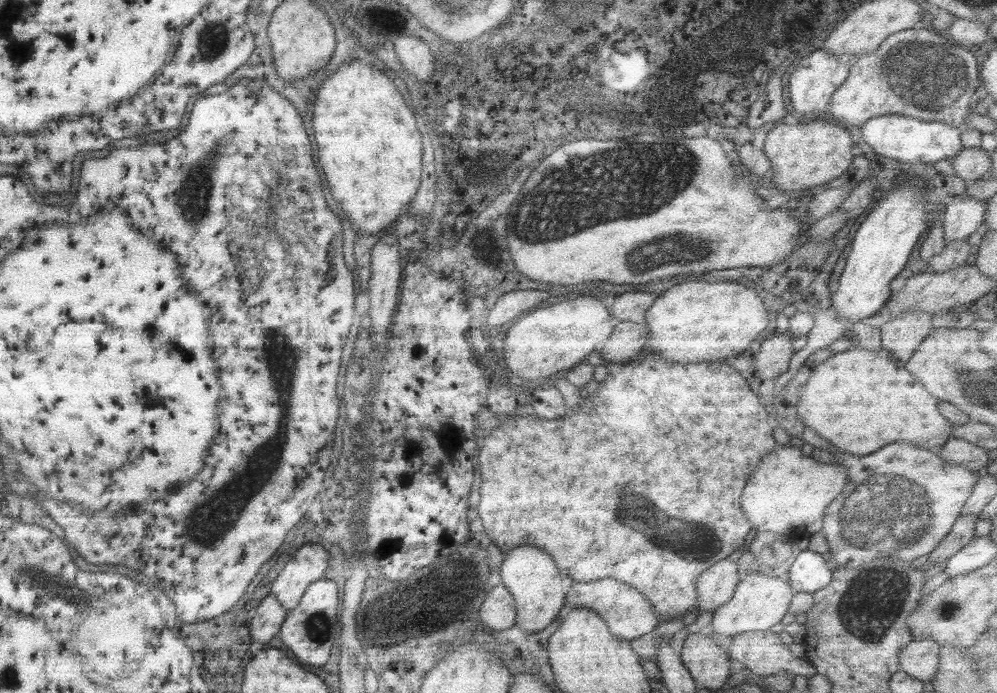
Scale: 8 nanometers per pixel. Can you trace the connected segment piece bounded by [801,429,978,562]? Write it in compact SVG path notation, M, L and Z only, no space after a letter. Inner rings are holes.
M804 429L801 440L813 448L835 454L837 462L847 470L847 480L841 492L823 512L819 531L827 543L828 552L843 550L845 546L851 545L871 548L881 554L899 552L897 559L913 562L919 556L929 554L949 532L978 479L977 471L945 462L936 451L908 443L895 442L875 450L873 454L855 458L835 450L829 442L821 440L811 430ZM841 502L845 512L845 540L841 538Z

